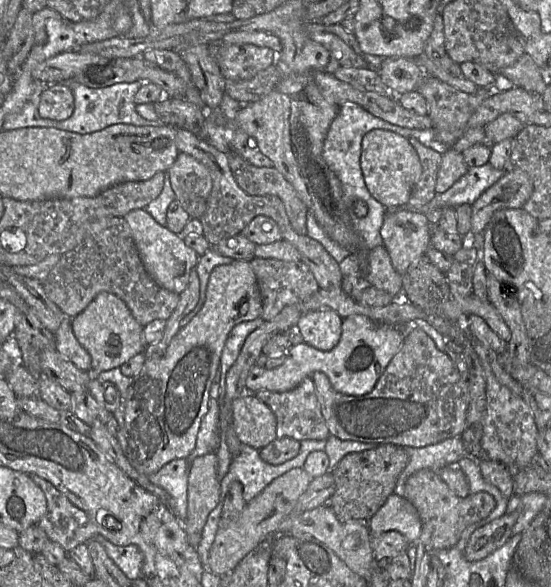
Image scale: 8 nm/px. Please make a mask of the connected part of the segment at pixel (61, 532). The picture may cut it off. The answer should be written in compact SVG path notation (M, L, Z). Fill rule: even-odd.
M37 475L30 476L46 496L47 511L37 525L50 540L69 552L98 535L96 525L84 510L75 506L49 481Z

